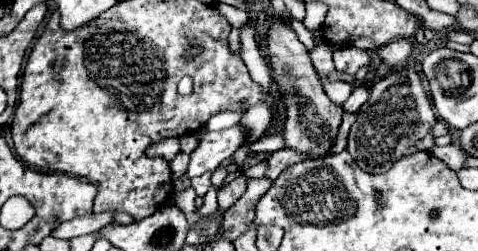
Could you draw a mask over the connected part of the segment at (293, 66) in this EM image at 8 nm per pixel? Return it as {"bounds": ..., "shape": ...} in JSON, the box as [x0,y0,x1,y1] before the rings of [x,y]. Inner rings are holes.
{"bounds":[267,20,343,158],"shape":[[[273,20],[269,28],[267,42],[267,54],[271,62],[271,72],[275,82],[279,84],[281,92],[285,94],[285,108],[287,108],[287,120],[285,120],[285,146],[299,150],[299,152],[311,152],[311,158],[323,158],[329,154],[329,148],[333,146],[337,138],[337,130],[341,124],[343,108],[333,104],[329,96],[323,92],[317,72],[311,64],[307,48],[299,42],[297,34],[291,30],[289,24],[283,24],[281,20]]]}

